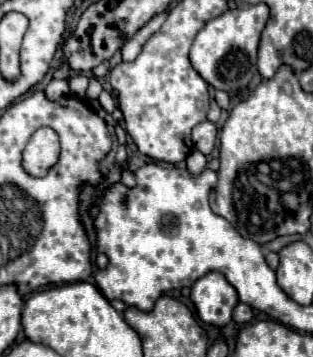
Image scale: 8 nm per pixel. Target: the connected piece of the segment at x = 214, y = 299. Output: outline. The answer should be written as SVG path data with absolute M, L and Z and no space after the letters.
M217 271L207 273L193 283L191 301L195 303L201 321L213 325L227 325L231 321L233 307L239 303L237 291Z

